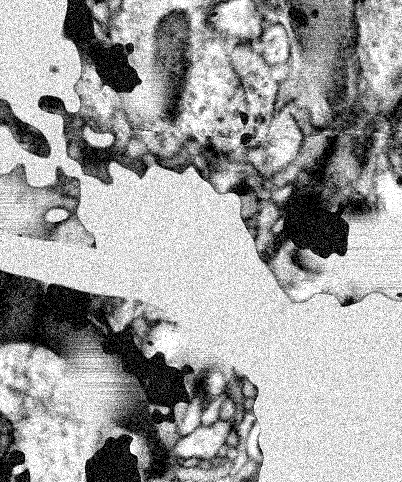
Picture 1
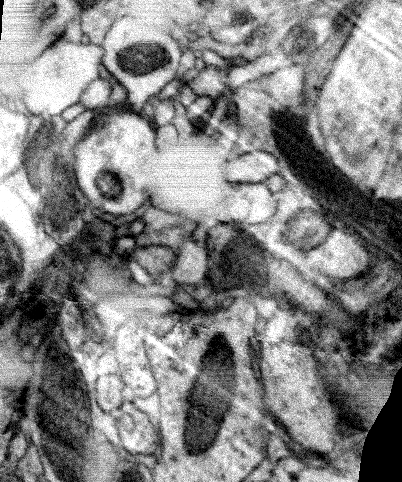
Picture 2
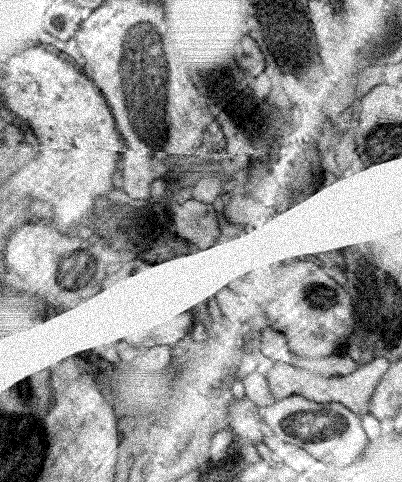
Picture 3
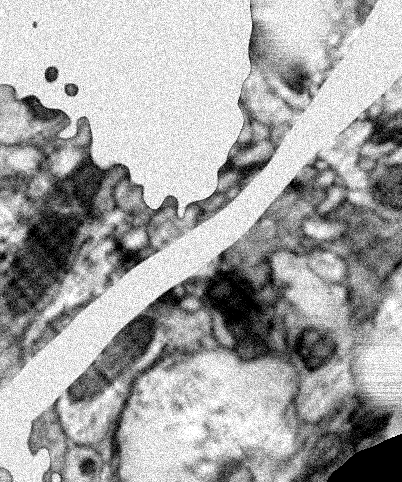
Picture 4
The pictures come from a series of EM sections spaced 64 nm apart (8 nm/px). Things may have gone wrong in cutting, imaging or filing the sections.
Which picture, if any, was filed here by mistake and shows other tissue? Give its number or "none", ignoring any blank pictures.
none

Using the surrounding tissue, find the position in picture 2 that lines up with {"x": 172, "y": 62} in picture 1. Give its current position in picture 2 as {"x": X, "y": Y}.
{"x": 204, "y": 408}

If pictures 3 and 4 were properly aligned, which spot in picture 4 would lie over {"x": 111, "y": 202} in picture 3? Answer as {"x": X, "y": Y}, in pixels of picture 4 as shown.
{"x": 232, "y": 346}

